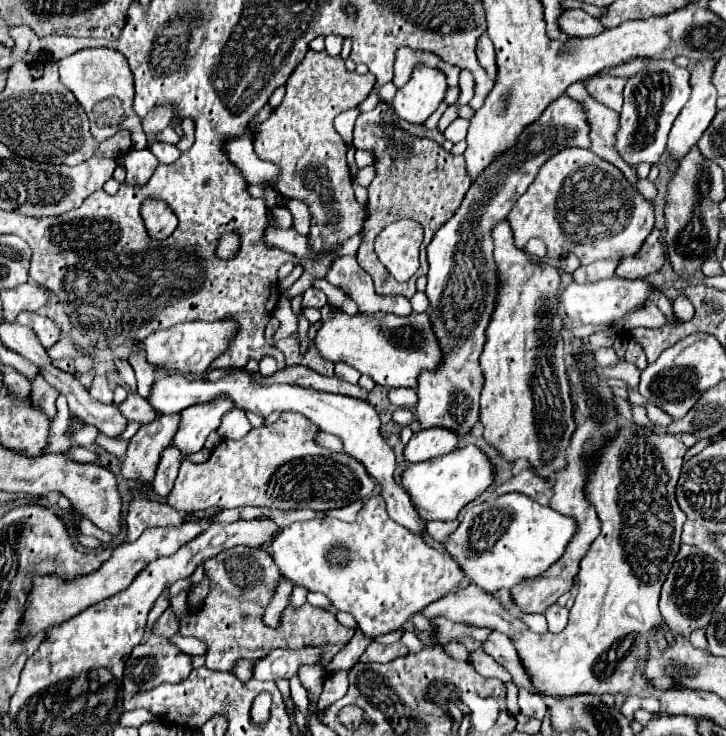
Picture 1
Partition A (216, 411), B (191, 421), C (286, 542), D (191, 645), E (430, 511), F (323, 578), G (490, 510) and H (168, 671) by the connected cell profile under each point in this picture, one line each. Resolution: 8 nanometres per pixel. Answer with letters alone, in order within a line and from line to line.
A B
C F
D
E
G
H

